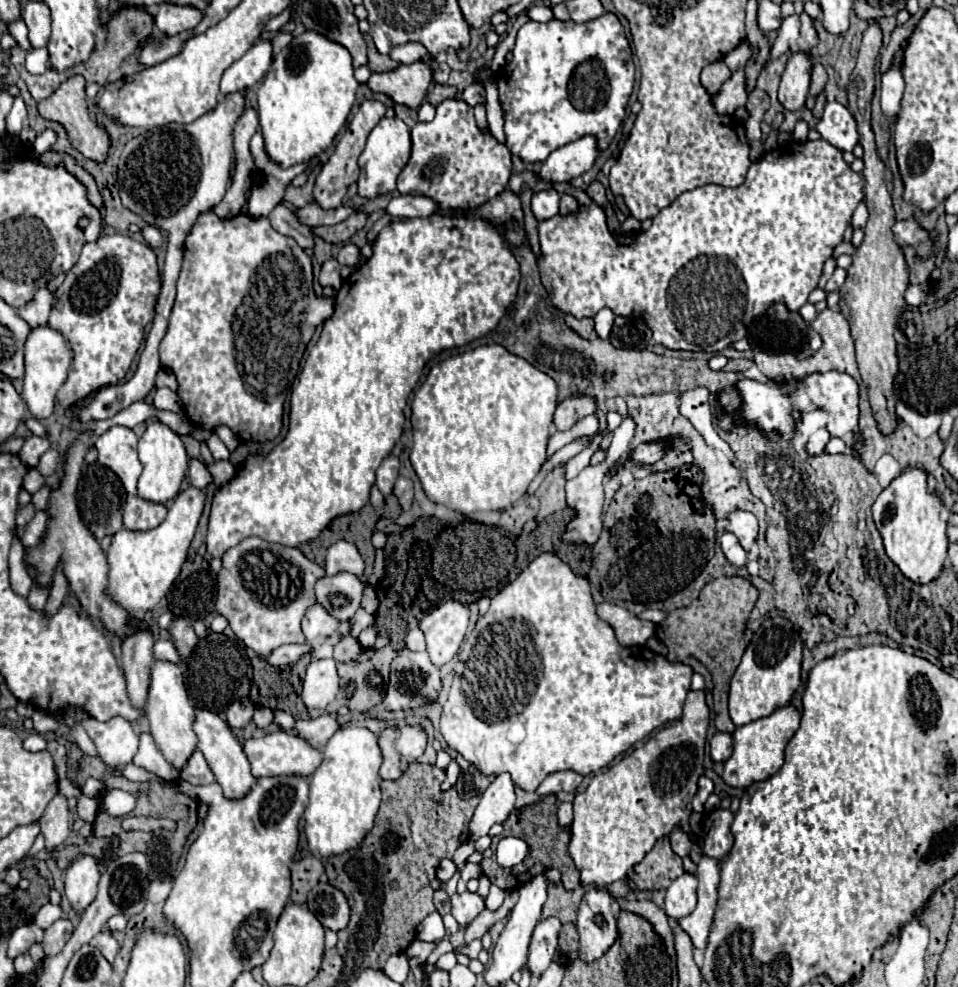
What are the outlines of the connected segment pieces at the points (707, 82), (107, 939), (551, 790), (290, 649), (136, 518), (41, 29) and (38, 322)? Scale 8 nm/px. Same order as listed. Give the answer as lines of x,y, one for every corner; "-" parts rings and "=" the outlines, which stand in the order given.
724,60
720,62
712,62
702,70
702,86
710,92
710,94
718,94
720,86
730,78
730,70
726,66
=
98,934
98,936
96,936
96,946
98,946
100,952
104,954
104,958
108,958
110,964
114,962
114,958
116,958
116,954
118,954
118,950
120,950
120,946
118,946
118,942
114,940
112,934
=
564,770
564,772
554,772
550,774
540,786
538,786
538,794
556,794
560,790
564,792
574,792
580,784
582,784
582,774
576,774
574,770
=
288,644
288,646
280,646
276,650
272,650
272,654
266,658
266,662
270,666
286,666
286,664
294,664
304,652
308,652
310,646
308,644
=
134,496
124,506
124,526
128,530
150,530
166,518
166,512
164,504
144,502
144,498
=
28,2
22,10
22,20
28,26
28,38
34,48
42,48
50,38
50,10
44,2
=
48,288
38,290
36,296
24,308
18,308
20,318
26,320
32,328
46,324
50,310
52,310
52,298
54,298
54,294

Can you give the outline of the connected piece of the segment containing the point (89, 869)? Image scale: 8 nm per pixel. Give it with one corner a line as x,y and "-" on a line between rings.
82,854
70,864
66,872
66,880
64,880
66,898
78,912
84,910
94,900
98,878
100,878
98,864
92,856

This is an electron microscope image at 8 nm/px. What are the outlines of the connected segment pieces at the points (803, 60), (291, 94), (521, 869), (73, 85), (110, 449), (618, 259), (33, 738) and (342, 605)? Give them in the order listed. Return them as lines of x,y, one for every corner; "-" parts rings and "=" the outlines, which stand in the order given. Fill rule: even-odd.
796,52
790,56
778,90
778,100
786,110
798,110
804,106
804,100
808,96
810,72
812,62
806,52
=
314,30
296,36
276,54
270,72
258,86
258,116
268,156
284,168
318,156
348,120
356,90
352,56
344,46
=
548,796
544,800
540,800
534,806
526,806
522,810
516,810
508,816
508,820
504,822
504,832
498,838
506,838
506,836
516,836
522,838
528,844
528,856
524,858
524,862
520,862
514,868
500,868
494,858
480,862
484,874
488,878
492,878
494,884
498,884
502,890
512,890
522,886
530,876
536,874
538,866
540,870
548,870
548,868
558,868
564,880
566,890
574,890
580,884
580,870
576,868
576,864
572,862
572,856
568,854
568,842
570,842
570,828
562,828
558,824
558,816
556,816
556,800
554,796
=
70,76
68,80
64,80
52,96
44,98
38,102
38,112
42,118
46,120
54,120
60,122
66,132
68,132
68,140
72,144
72,148
76,148
78,152
82,152
86,158
96,160
96,162
104,162
106,160
106,152
108,152
108,136
104,134
104,130
100,130
96,126
96,122
90,118
88,108
86,108
86,94
84,94
84,84
86,80
82,76
=
114,426
96,440
98,462
118,474
126,494
136,494
136,482
142,474
136,446
136,434
124,426
=
790,140
786,144
788,144
788,150
774,148
774,150
766,152
760,160
756,160
750,166
746,182
742,186
726,188
726,186
718,186
718,184
706,184
706,186
688,190
688,192
680,194
668,208
660,210
660,214
652,220
652,226
648,230
644,230
636,236
630,236
630,238
622,238
622,242
616,240
608,232
606,216
604,216
600,206
594,206
594,208
582,206
578,210
578,214
568,214
568,216
556,214
554,218
540,222
538,232
540,232
542,256
538,258
538,266
540,266
540,274
542,274
542,284
548,290
548,298
564,314
574,314
576,318
584,318
584,316
592,318
592,316
596,316
598,310
602,310
606,306
616,316
630,316
630,314
642,316
646,320
646,324
650,326
654,340
658,344
672,348
672,350
704,350
704,352
712,352
712,354
718,354
724,348
732,346
732,342
744,338
748,324
758,314
762,314
766,308
770,308
774,302
782,300
792,312
800,310
808,302
810,292
818,286
818,280
820,280
822,270
824,270
824,262
832,256
832,250
844,240
844,232
850,226
852,214
864,198
864,178
862,178
862,174
854,172
848,162
844,162
840,150
836,150
834,146
830,146
824,140
806,140
806,142
=
30,734
30,736
24,740
24,748
26,748
28,752
46,750
46,740
44,740
44,736
40,736
40,734
=
350,572
324,576
316,582
316,600
338,620
348,620
358,608
368,582

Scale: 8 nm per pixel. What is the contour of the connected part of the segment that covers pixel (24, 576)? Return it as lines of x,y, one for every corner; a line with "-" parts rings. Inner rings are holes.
14,538
14,546
10,548
10,582
12,582
12,590
16,594
28,596
32,578
28,574
28,566
24,562
24,548
18,538

